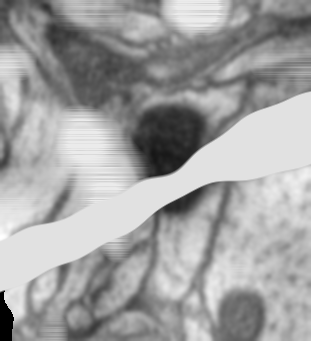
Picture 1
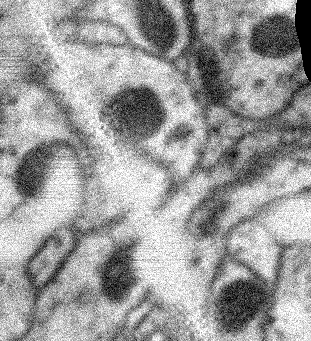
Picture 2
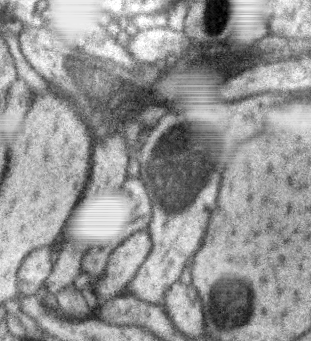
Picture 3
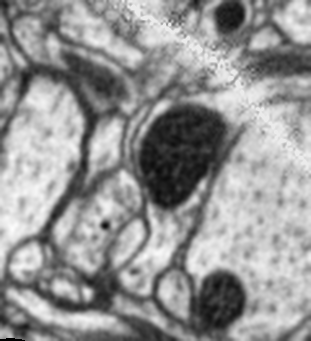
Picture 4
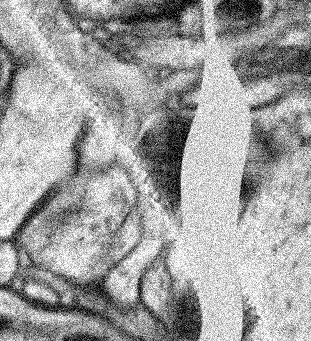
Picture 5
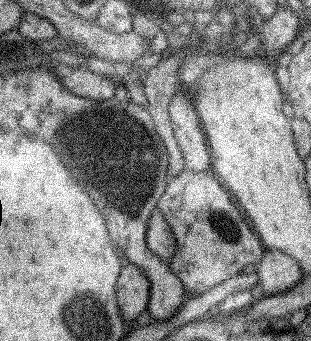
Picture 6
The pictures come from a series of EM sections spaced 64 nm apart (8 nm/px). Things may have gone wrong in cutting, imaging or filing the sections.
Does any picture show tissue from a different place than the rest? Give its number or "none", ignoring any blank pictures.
2

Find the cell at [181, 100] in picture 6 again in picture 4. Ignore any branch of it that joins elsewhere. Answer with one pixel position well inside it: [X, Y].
[103, 152]

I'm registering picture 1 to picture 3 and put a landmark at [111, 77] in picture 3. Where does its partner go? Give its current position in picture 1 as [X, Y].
[98, 51]

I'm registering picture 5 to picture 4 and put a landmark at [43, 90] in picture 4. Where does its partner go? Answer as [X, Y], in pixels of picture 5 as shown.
[32, 92]

